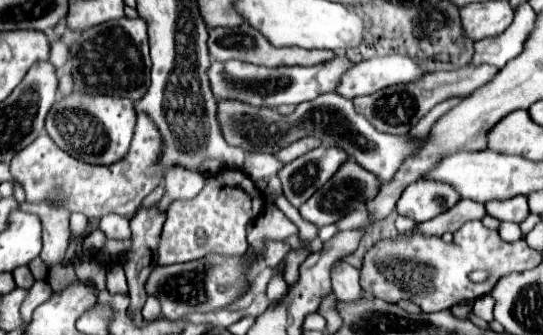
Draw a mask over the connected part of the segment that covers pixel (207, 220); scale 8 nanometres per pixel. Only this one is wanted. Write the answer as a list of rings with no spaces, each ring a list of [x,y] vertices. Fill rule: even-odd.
[[[222,169],[216,175],[208,175],[204,189],[194,199],[178,199],[168,207],[168,219],[160,235],[156,263],[158,265],[186,263],[202,259],[208,253],[240,257],[248,251],[246,227],[252,221],[252,217],[256,219],[262,211],[264,211],[264,195],[246,173],[242,173],[240,169]],[[198,229],[206,229],[208,241],[204,247],[198,245],[196,239]]]

